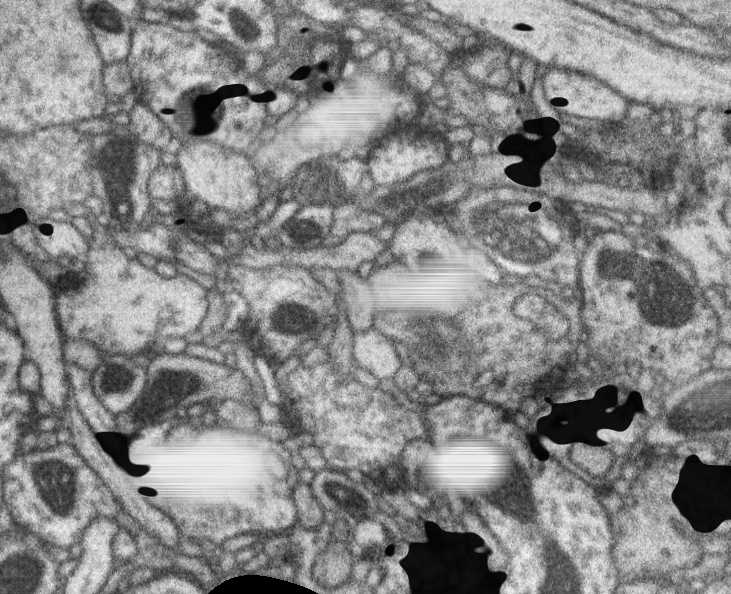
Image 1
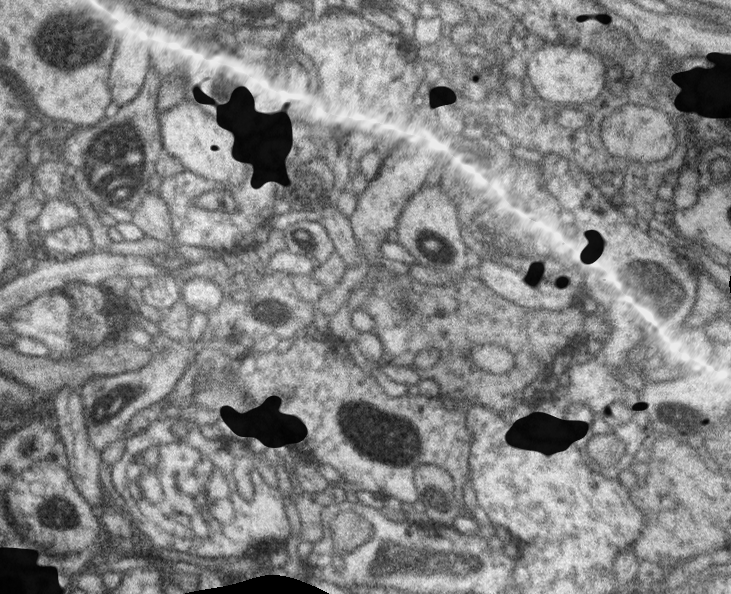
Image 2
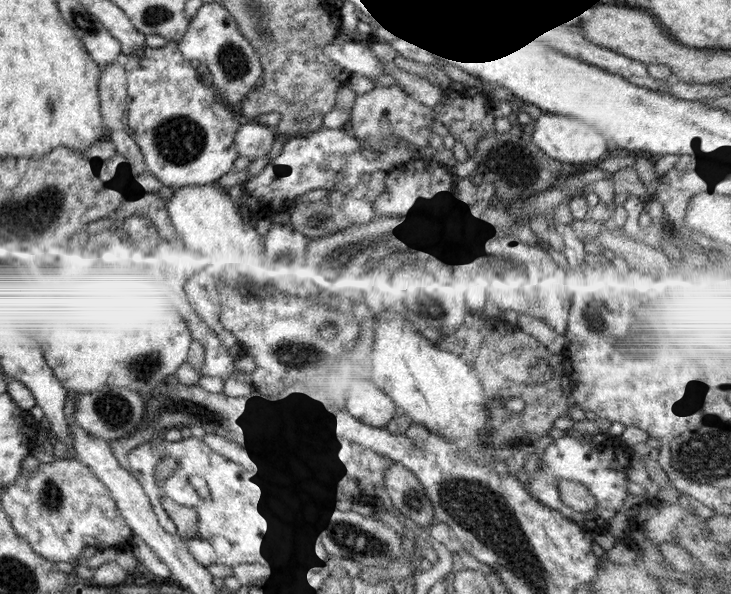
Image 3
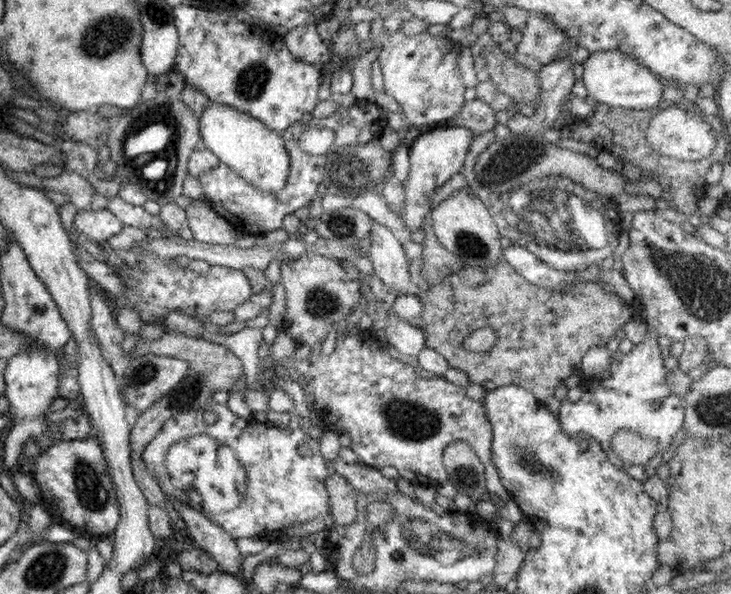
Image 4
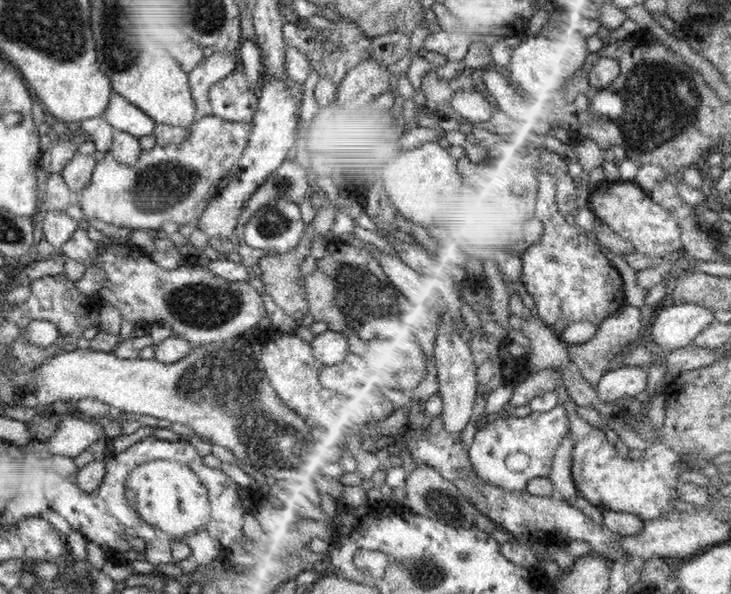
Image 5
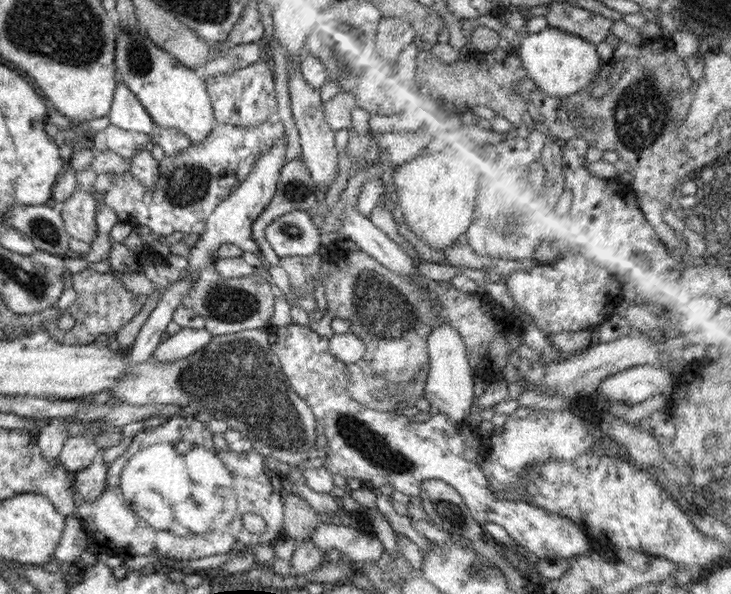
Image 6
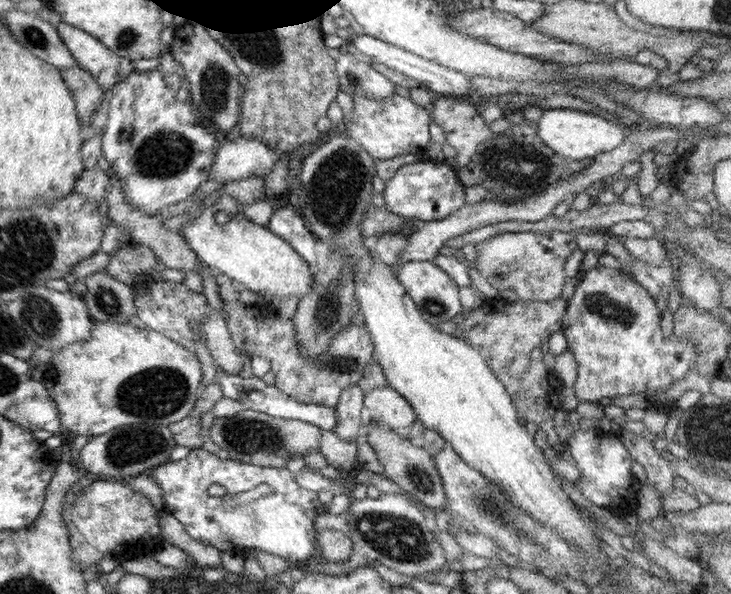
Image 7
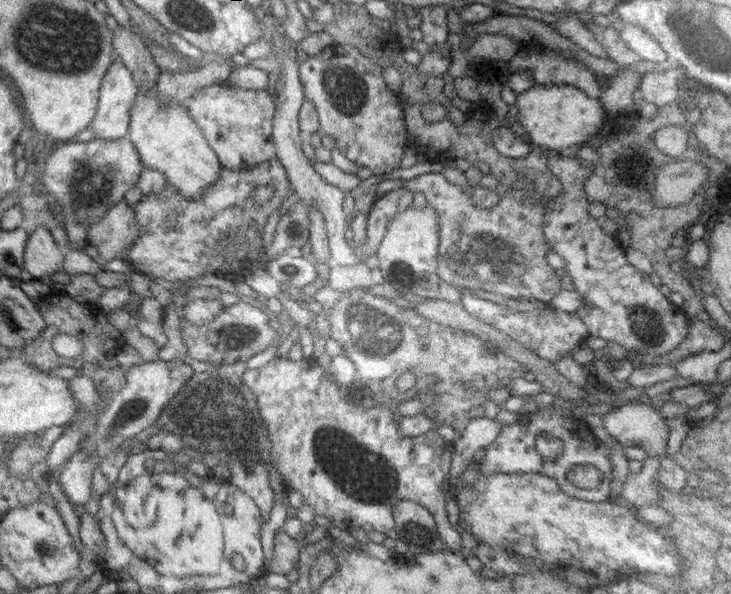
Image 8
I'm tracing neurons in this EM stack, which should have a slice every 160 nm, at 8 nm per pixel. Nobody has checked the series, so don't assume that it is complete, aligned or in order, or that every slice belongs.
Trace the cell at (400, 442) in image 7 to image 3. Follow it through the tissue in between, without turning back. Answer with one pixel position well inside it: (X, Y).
(406, 492)

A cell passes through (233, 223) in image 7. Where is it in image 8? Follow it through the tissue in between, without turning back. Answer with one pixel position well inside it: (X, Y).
(169, 142)

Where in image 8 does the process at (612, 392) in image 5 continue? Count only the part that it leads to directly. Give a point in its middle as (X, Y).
(640, 426)

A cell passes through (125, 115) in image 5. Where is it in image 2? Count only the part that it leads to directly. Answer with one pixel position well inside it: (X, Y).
(129, 68)

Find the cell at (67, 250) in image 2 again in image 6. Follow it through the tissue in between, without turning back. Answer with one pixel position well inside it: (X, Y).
(79, 215)

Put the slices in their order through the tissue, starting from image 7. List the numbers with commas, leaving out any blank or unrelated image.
7, 3, 1, 4, 2, 8, 6, 5

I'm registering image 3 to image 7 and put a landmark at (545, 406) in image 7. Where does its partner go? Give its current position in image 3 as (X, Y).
(539, 424)

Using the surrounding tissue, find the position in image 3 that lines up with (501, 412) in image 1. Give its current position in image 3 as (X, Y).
(489, 452)

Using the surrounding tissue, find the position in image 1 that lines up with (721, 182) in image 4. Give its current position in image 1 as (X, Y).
(680, 187)

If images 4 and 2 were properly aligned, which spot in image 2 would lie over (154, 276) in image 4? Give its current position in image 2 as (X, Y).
(122, 293)

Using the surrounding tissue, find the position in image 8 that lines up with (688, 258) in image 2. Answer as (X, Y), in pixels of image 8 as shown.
(685, 306)

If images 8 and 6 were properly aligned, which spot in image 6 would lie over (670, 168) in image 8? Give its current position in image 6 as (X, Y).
(671, 118)

